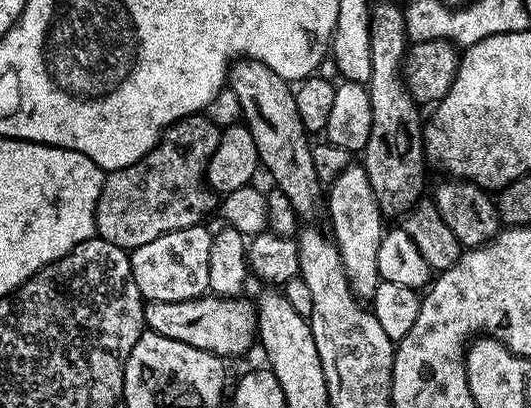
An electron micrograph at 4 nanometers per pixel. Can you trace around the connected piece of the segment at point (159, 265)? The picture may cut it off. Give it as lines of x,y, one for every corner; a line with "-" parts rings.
199,224
173,230
129,251
132,276
146,302
192,300
203,297
209,291
208,256
212,252
212,234
204,227

